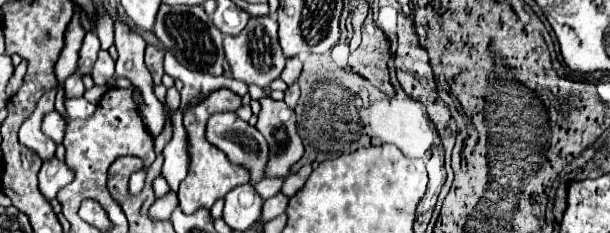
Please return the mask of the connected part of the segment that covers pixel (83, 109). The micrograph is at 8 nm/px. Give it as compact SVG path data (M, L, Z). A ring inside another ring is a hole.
M85 98L65 100L65 110L69 118L89 118L91 114L95 114L95 106L89 104Z

